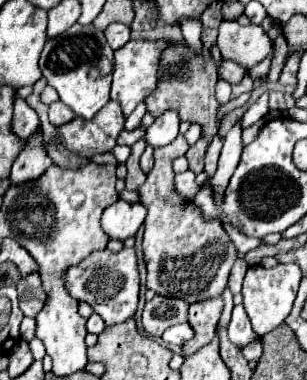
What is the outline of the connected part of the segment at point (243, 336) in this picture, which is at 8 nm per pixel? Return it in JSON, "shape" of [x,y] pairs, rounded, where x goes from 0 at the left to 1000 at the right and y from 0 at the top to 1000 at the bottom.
{"shape":[[[769,803],[762,818],[756,818],[756,845],[743,855],[743,892],[775,913],[788,918],[795,908],[808,908],[821,892],[827,892],[827,871],[821,871],[821,855],[814,855],[814,834],[795,813],[795,803]]]}

